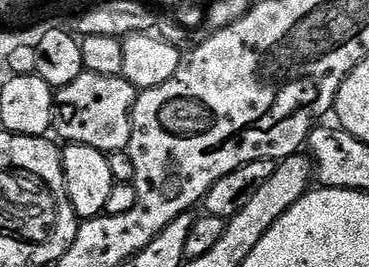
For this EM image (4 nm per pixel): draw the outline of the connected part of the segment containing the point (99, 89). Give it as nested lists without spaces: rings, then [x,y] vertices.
[[[83,71],[77,81],[55,91],[55,104],[51,126],[64,144],[89,145],[104,153],[126,151],[131,140],[131,114],[135,108],[137,92],[122,75],[101,77],[101,73]]]

